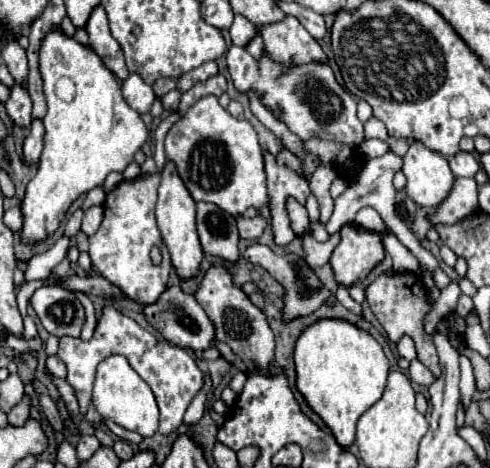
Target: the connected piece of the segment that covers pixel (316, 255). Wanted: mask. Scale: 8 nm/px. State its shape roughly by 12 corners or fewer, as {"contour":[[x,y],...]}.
{"contour":[[312,233],[302,237],[304,261],[320,269],[332,257],[340,235],[320,243]]}

